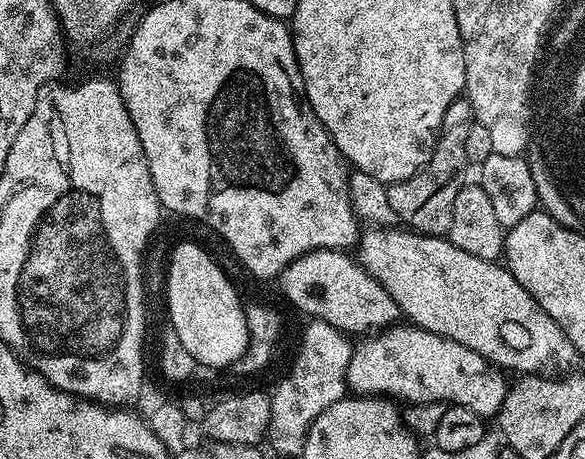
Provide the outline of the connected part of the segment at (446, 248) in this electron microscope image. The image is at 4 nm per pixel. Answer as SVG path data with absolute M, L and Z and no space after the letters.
M399 226L364 227L357 241L358 250L360 266L394 298L400 313L407 308L402 315L410 323L453 342L461 342L461 346L469 346L469 350L481 354L502 369L513 368L517 374L539 374L546 364L554 362L555 355L563 347L568 347L567 336L557 321L519 285L515 275L507 271L502 263L466 253L447 238L420 235Z

